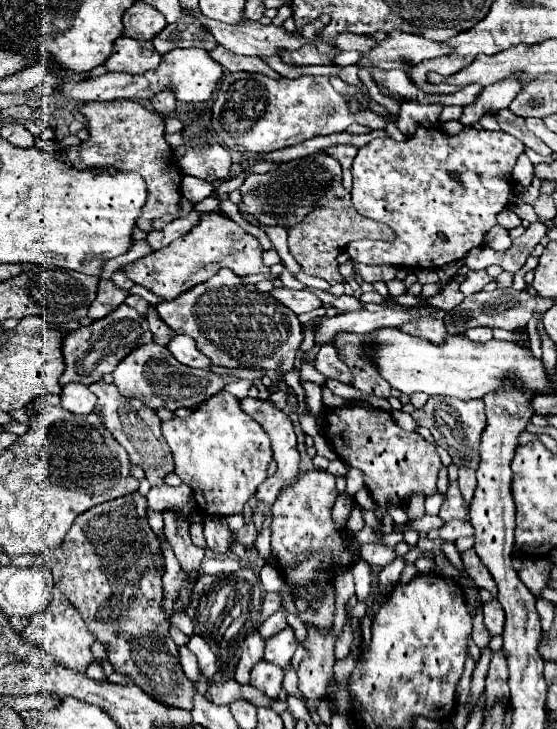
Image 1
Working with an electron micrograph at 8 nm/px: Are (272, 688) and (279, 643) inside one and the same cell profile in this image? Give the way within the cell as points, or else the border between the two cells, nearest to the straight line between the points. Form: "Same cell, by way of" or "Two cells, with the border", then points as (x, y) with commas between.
Two cells, with the border (263, 657), (264, 660), (272, 662), (272, 664), (276, 664), (276, 666), (280, 666), (280, 668), (284, 669)

